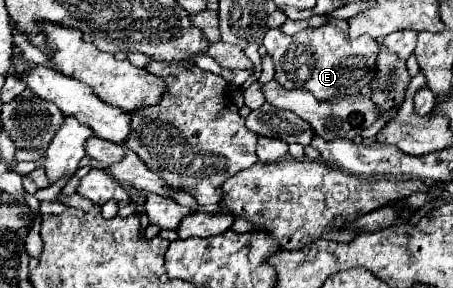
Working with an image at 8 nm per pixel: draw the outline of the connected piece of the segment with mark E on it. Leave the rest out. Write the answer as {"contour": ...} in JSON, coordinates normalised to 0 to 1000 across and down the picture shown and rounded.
{"contour":[[[726,69],[717,90],[678,97],[647,125],[629,125],[616,97],[598,97],[581,132],[581,160],[603,194],[607,271],[620,299],[673,306],[704,347],[788,333],[828,264],[828,188],[837,181],[819,125],[775,139],[766,118],[766,69]]]}

